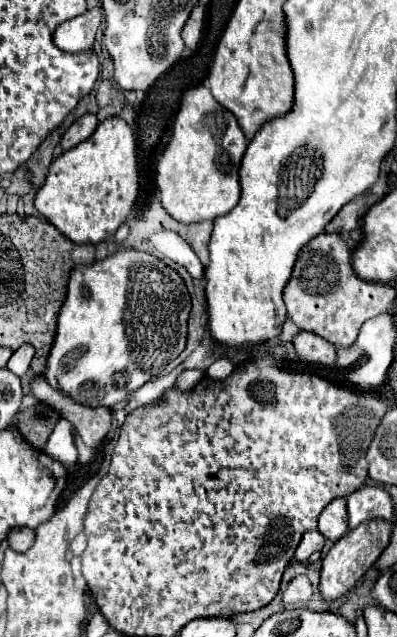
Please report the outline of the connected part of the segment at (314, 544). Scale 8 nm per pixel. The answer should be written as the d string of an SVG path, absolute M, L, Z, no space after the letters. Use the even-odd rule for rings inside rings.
M312 530L312 532L306 532L304 536L302 536L302 542L298 544L298 548L296 548L296 554L294 554L294 558L298 560L298 562L304 562L304 560L308 560L310 558L310 554L312 552L316 552L316 550L322 550L322 546L324 546L324 536L318 532L318 530Z

